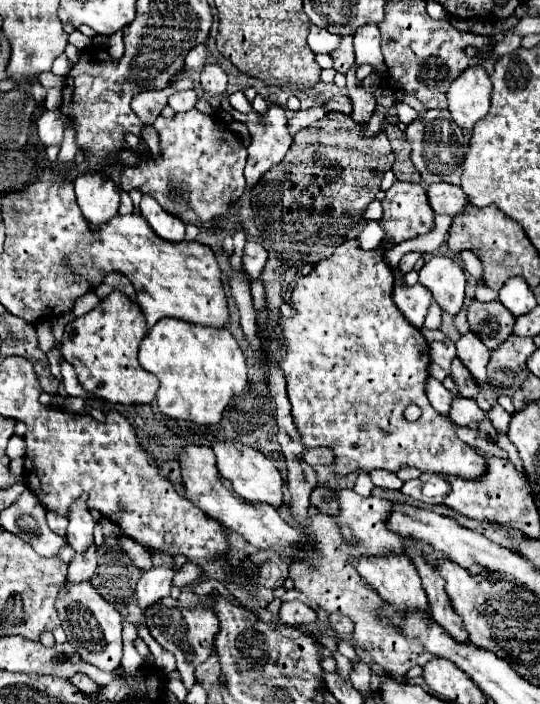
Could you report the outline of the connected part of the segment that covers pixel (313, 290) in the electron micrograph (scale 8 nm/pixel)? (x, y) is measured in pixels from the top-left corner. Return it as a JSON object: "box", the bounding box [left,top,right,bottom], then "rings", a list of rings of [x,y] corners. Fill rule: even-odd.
{"box":[280,240,486,478],"rings":[[[346,240],[330,258],[318,262],[308,276],[298,278],[290,294],[290,306],[296,314],[292,318],[280,318],[286,350],[280,368],[288,382],[294,426],[306,450],[326,446],[334,452],[330,470],[340,476],[356,470],[372,472],[382,468],[398,472],[404,466],[414,466],[422,472],[442,476],[476,478],[482,474],[486,462],[472,446],[456,436],[456,426],[446,416],[432,410],[424,392],[430,366],[428,344],[420,330],[410,326],[394,306],[392,286],[394,274],[382,262],[382,250],[364,252],[358,248],[356,240]],[[408,404],[422,408],[422,416],[416,422],[406,422],[402,416]]]}

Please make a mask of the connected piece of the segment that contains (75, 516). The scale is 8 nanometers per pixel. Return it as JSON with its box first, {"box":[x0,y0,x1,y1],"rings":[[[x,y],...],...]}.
{"box":[66,498,94,552],"rings":[[[78,498],[68,508],[68,528],[66,528],[66,540],[76,552],[86,552],[92,544],[92,530],[94,530],[94,518],[88,512],[86,500]]]}

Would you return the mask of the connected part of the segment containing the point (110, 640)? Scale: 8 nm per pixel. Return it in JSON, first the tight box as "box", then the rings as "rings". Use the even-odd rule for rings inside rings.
{"box":[56,580,122,672],"rings":[[[66,580],[56,596],[56,610],[66,632],[66,638],[78,648],[84,662],[98,666],[100,670],[114,672],[122,660],[122,616],[110,606],[90,582]]]}

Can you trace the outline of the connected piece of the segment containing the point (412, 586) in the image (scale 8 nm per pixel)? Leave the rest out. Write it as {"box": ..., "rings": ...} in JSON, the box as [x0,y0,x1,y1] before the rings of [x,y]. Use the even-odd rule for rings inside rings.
{"box":[352,554,430,614],"rings":[[[406,554],[400,556],[382,556],[382,558],[354,558],[352,560],[354,568],[358,570],[358,574],[370,584],[374,586],[374,590],[380,594],[380,598],[388,604],[392,604],[396,610],[408,614],[408,612],[428,612],[430,604],[426,598],[426,592],[422,588],[420,576],[414,570],[414,564],[406,558]]]}

